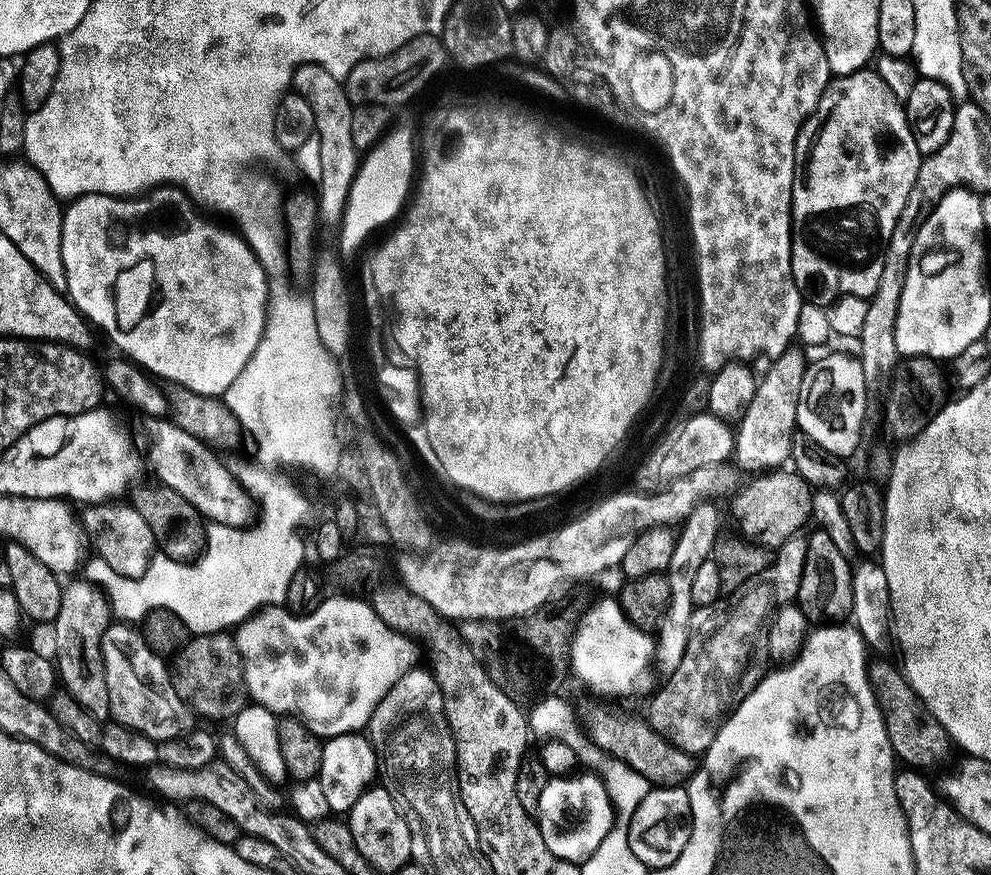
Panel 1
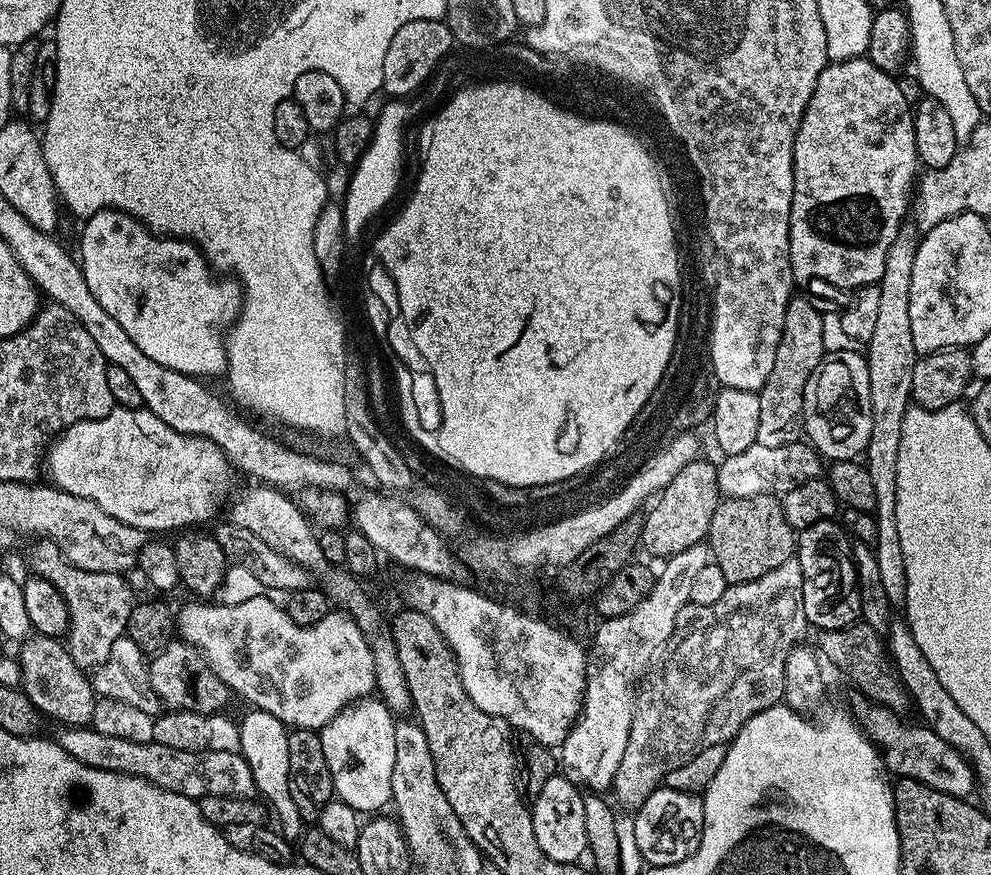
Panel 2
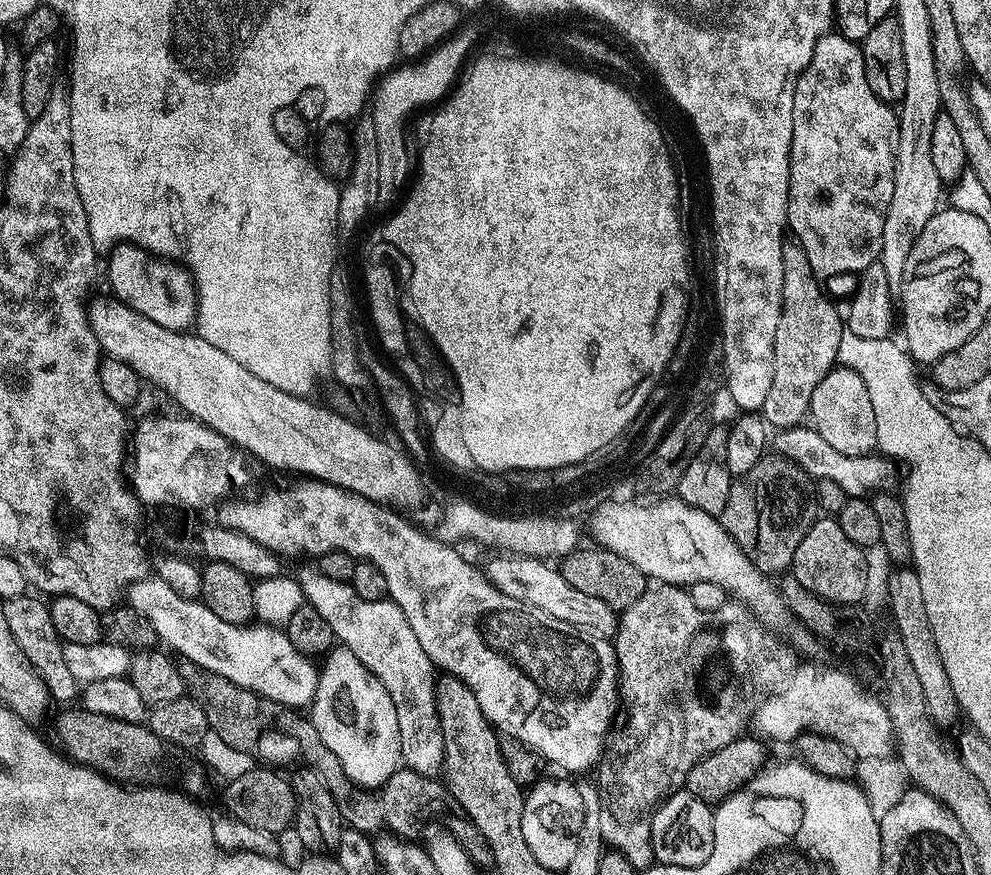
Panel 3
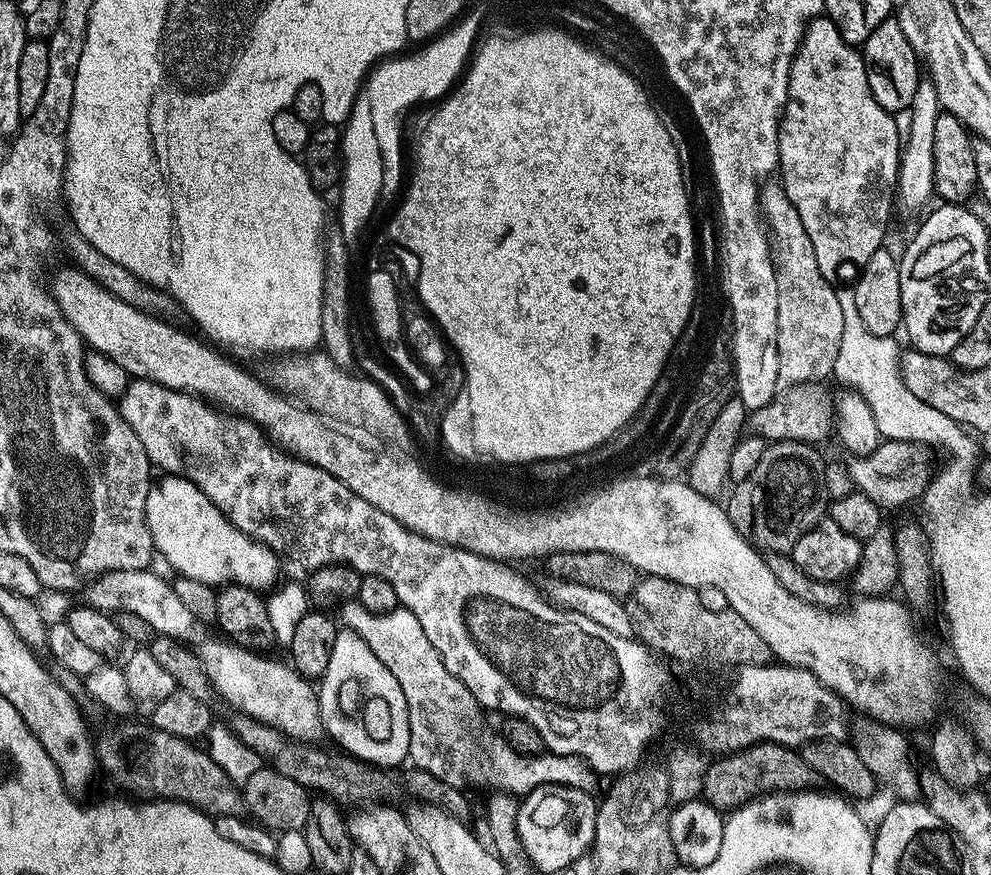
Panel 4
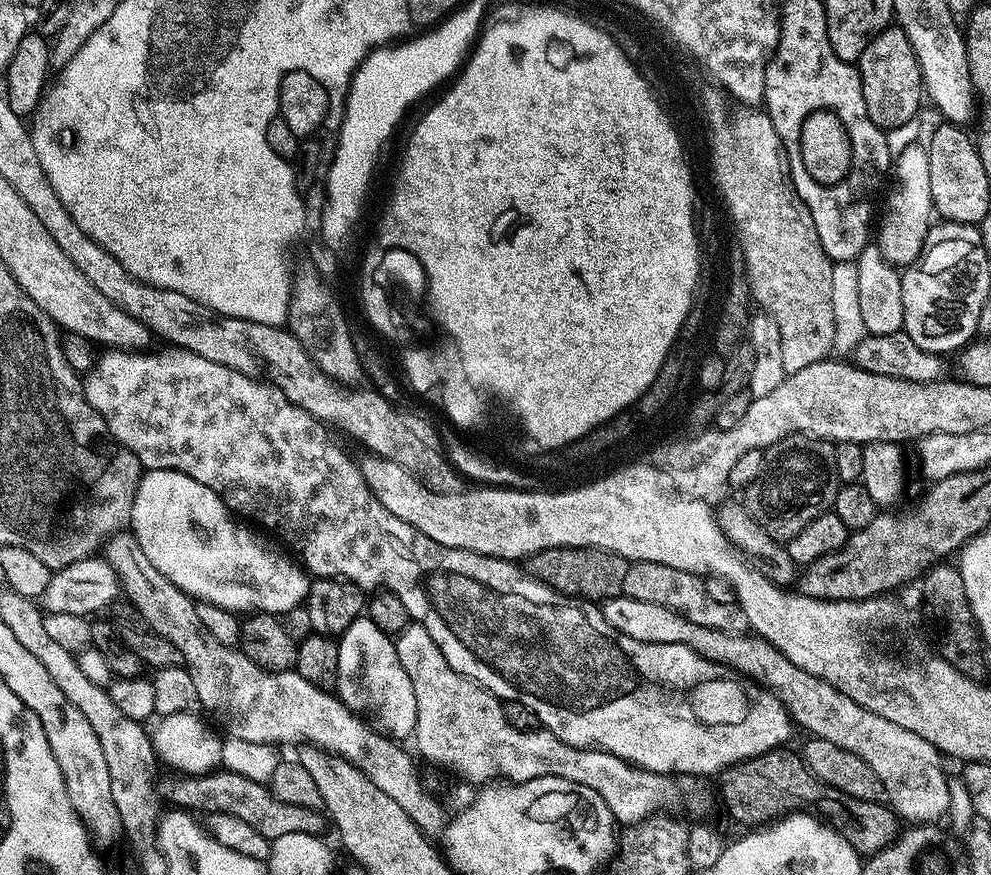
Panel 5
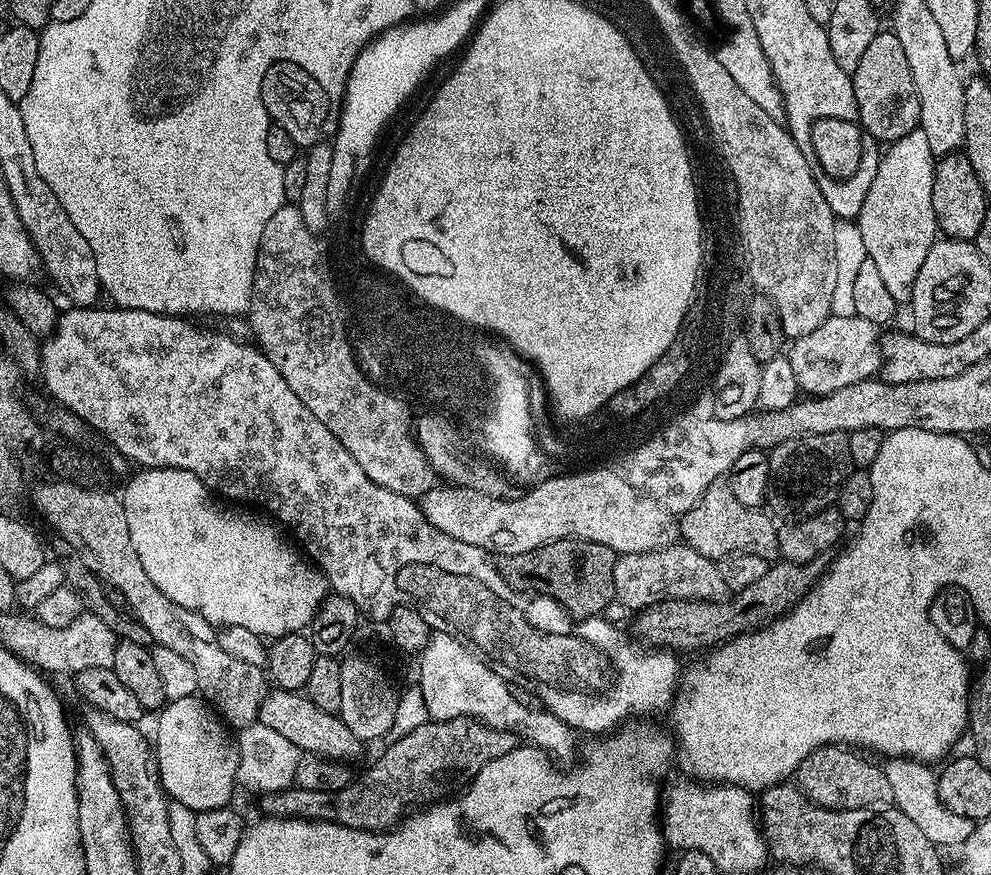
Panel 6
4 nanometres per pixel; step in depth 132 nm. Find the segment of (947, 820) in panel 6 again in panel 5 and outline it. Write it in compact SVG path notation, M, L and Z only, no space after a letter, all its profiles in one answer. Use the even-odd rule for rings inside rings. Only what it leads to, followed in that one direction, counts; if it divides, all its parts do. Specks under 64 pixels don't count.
M623 594L603 601L602 611L616 630L630 634L630 638L638 642L686 646L702 658L725 664L727 668L733 668L741 676L767 688L784 703L788 715L808 734L826 738L826 742L834 742L834 746L842 746L842 750L858 754L858 758L862 758L862 762L866 762L866 766L882 778L882 786L886 786L888 795L887 803L897 817L912 820L908 822L920 826L928 826L947 817L950 780L936 765L937 750L926 742L926 738L918 738L914 730L902 730L902 726L894 726L894 722L878 718L878 714L858 706L854 698L846 698L846 694L830 686L830 682L814 678L814 674L806 674L806 670L794 666L794 662L790 662L790 658L782 655L770 641L755 634L723 632L710 626L698 626L698 622L690 622L690 618L667 608L665 604L642 602Z

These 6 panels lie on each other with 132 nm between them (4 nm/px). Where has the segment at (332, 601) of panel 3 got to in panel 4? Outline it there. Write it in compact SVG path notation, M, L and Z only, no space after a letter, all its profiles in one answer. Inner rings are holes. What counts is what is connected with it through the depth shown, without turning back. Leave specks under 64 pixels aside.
M349 602L339 609L338 616L343 627L353 628L370 646L370 650L374 650L374 654L378 654L378 660L386 666L386 670L390 670L390 674L394 674L394 678L398 678L398 686L402 686L402 694L406 694L406 706L410 718L408 760L416 763L414 765L417 769L429 772L434 778L441 779L442 782L449 783L450 786L461 790L492 788L488 790L517 798L523 798L534 789L547 784L561 784L583 792L595 793L597 791L598 773L581 756L557 756L555 754L523 756L522 753L515 752L506 741L499 740L488 729L488 724L484 721L485 709L480 707L480 703L474 698L474 694L470 694L470 690L464 683L458 678L454 678L454 674L450 674L450 670L446 670L438 650L434 650L430 638L426 638L426 630L422 630L422 622L418 622L418 618L414 618L414 614L409 608L401 606L390 614L375 616L370 614L370 610L366 610L359 602Z

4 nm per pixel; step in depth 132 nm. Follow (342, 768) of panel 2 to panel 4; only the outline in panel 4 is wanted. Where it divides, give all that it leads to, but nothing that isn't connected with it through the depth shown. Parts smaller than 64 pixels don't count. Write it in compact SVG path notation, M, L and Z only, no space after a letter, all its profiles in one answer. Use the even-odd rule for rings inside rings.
M341 627L334 638L334 651L330 653L330 662L326 665L326 674L318 681L318 699L320 701L320 720L325 731L341 744L347 755L377 769L392 768L395 764L405 763L410 750L410 718L406 706L406 694L398 686L398 678L386 670L378 660L378 654L370 650L364 639L353 628Z

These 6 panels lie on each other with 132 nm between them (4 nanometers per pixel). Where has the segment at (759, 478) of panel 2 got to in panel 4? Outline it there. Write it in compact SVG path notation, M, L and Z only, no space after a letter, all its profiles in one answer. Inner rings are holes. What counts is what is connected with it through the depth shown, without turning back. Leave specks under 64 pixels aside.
M884 440L865 457L855 457L847 465L856 488L882 510L898 508L912 500L921 499L934 478L930 460L931 449L913 440Z

